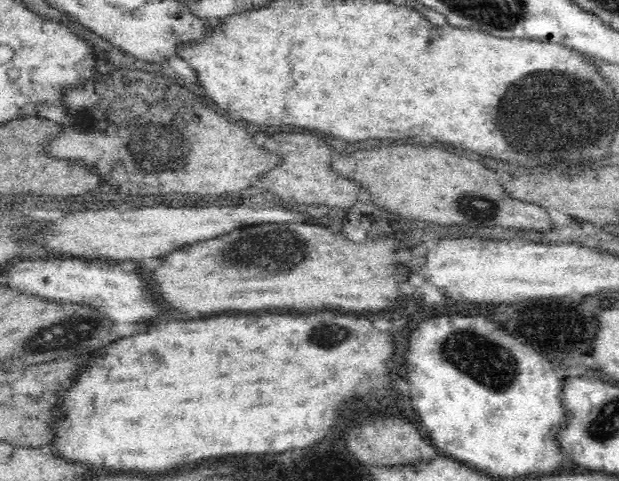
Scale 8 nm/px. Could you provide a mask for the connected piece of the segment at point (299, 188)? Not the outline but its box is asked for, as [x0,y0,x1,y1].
[259,134,359,208]

